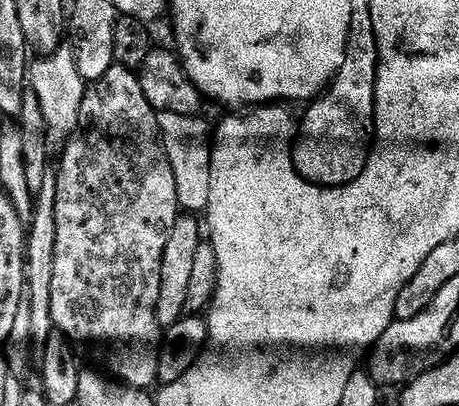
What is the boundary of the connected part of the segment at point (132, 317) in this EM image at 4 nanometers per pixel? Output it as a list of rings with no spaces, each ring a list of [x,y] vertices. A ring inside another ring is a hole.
[[[112,65],[110,72],[102,76],[102,80],[91,83],[85,89],[82,108],[78,116],[76,131],[63,143],[64,155],[60,158],[60,170],[56,176],[56,203],[54,204],[54,220],[58,234],[54,236],[54,280],[50,283],[50,312],[53,327],[63,334],[69,342],[101,342],[104,346],[113,346],[116,354],[108,358],[107,373],[113,379],[119,380],[125,386],[133,386],[139,390],[148,390],[157,385],[158,356],[160,355],[160,340],[162,328],[156,319],[158,306],[158,292],[162,286],[162,252],[166,252],[166,240],[170,236],[170,228],[174,228],[176,219],[181,217],[182,211],[178,204],[178,192],[174,188],[174,172],[170,168],[170,160],[166,156],[164,146],[160,142],[158,128],[158,112],[146,100],[142,92],[139,77],[125,66]]]

